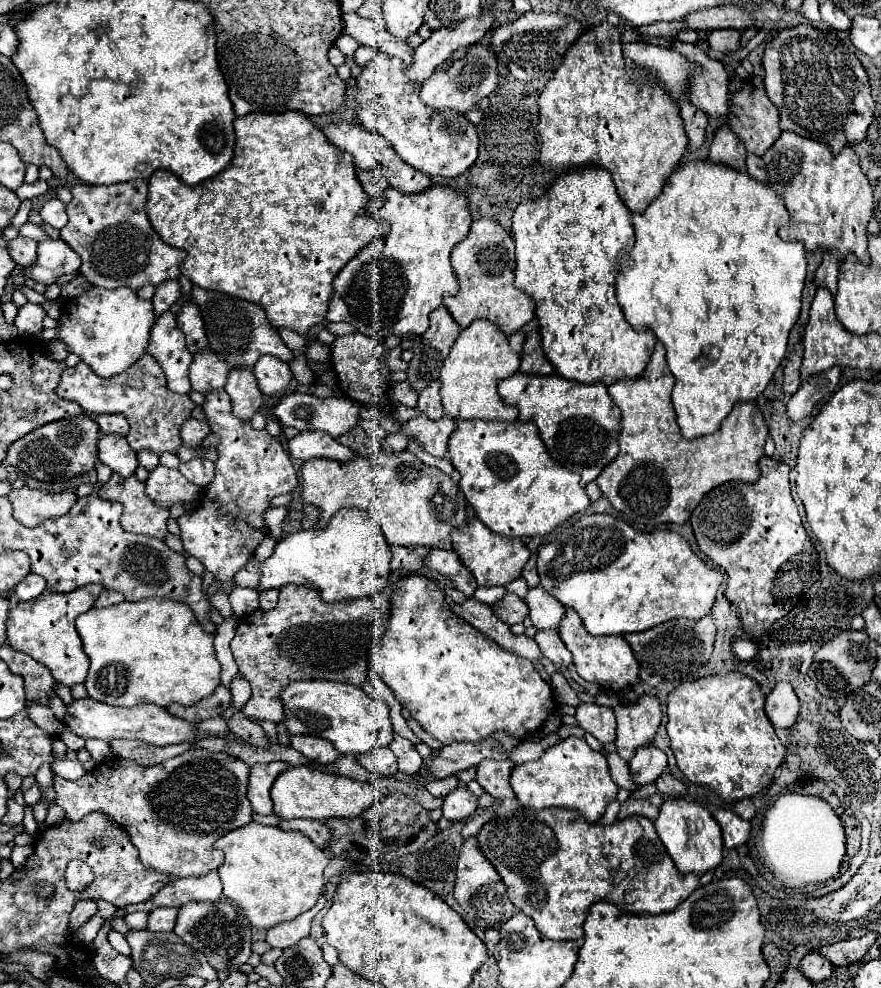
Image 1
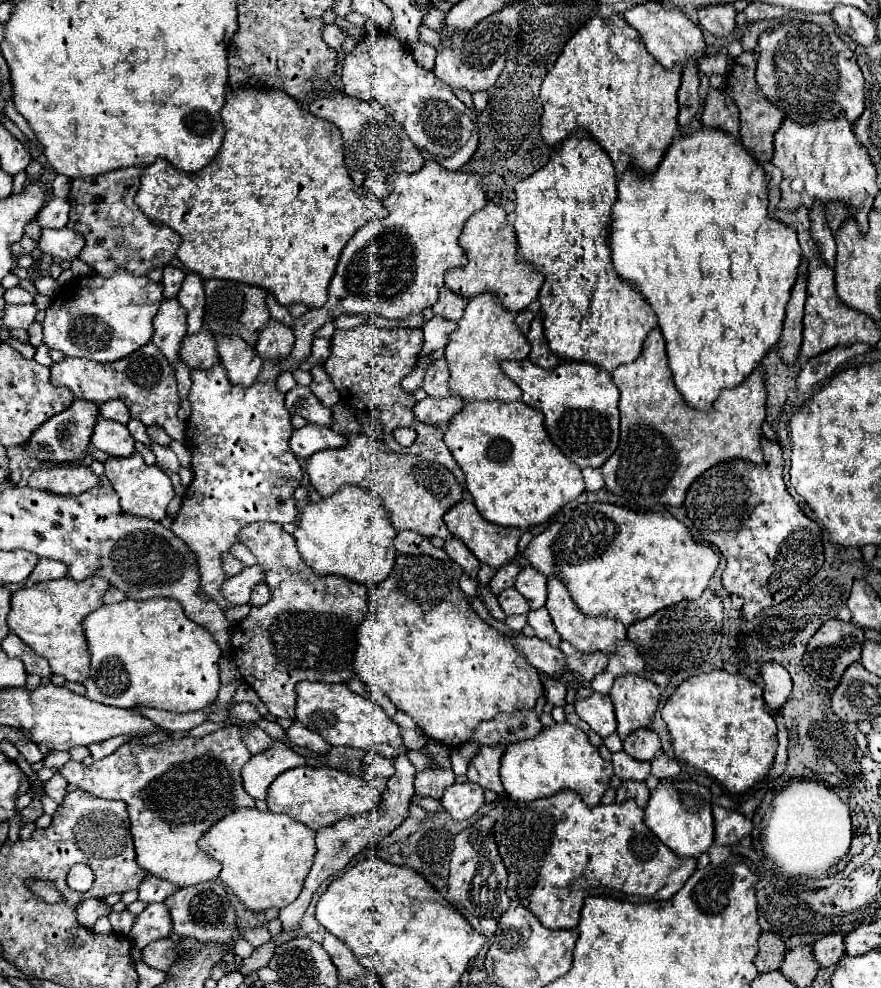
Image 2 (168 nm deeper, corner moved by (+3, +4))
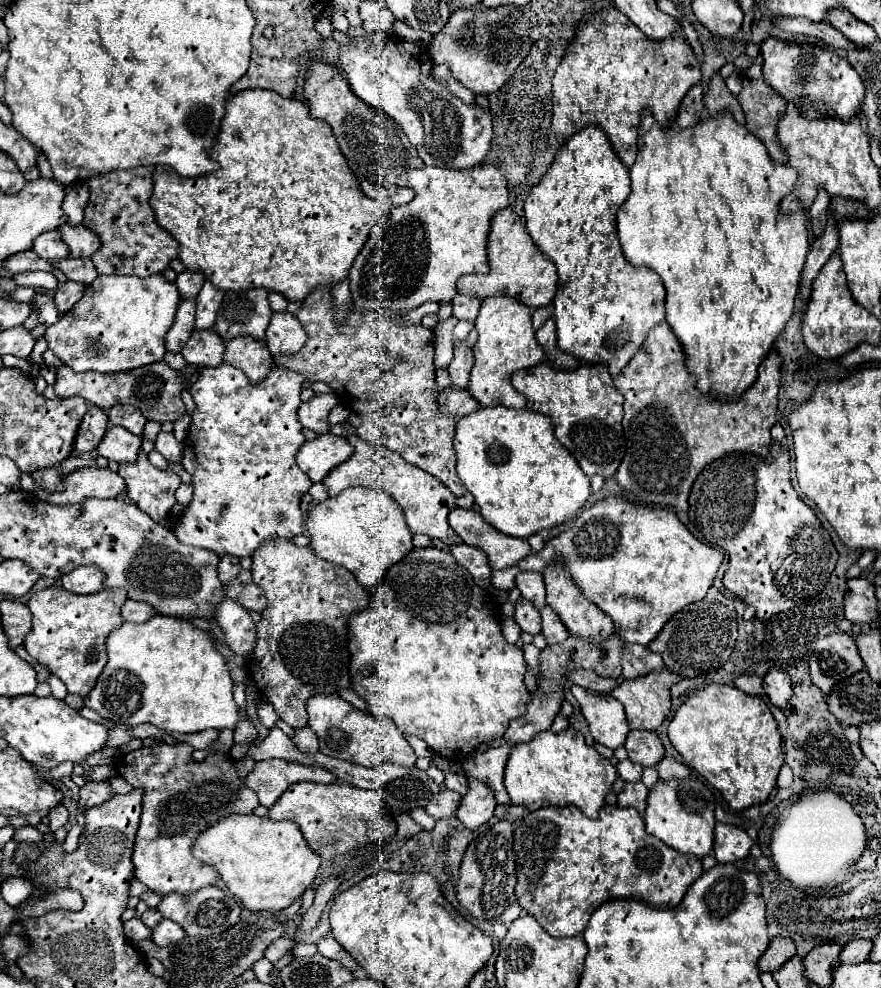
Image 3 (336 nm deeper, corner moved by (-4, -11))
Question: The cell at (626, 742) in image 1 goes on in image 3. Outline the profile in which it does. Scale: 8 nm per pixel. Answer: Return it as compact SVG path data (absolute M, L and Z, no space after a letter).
M663 667L661 671L651 671L643 677L637 679L625 679L621 685L617 685L611 695L625 707L627 713L627 721L631 729L647 729L647 731L655 731L663 719L667 717L667 713L671 711L671 687L679 681L681 677L673 671L669 671L667 667Z

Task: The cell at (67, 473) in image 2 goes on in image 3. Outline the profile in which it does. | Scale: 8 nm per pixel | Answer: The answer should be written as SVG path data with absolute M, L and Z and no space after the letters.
M83 467L63 477L65 491L63 493L47 493L37 491L37 495L49 503L65 505L65 503L83 503L85 499L99 497L99 499L115 499L119 493L125 491L125 481L119 473L113 473L109 467Z

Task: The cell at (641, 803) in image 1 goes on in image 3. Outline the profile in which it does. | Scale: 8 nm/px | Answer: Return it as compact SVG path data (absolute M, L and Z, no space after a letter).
M643 781L625 783L623 791L617 795L617 805L619 807L635 807L643 815L645 803L647 803L647 793L649 793L649 789L643 785Z

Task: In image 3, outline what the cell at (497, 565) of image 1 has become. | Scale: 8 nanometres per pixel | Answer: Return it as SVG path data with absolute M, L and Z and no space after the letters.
M455 507L449 513L449 525L467 545L483 547L483 551L489 557L491 569L513 567L513 565L517 565L519 559L523 559L525 555L531 553L527 539L509 537L509 535L497 531L475 509Z

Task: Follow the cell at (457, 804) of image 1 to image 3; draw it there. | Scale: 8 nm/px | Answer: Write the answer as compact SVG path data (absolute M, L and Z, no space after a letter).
M459 769L463 777L467 777L467 795L461 799L457 817L467 829L477 829L479 825L487 823L497 807L497 801L493 797L493 791L479 779L473 779L465 773L465 769Z

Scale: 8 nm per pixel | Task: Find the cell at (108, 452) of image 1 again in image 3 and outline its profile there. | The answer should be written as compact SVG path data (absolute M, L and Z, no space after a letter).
M109 427L101 443L97 445L97 453L117 463L133 463L141 449L143 437L133 435L125 427Z

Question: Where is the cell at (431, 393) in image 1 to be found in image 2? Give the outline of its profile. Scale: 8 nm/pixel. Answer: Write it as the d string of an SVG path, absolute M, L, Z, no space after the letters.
M436 360L430 364L430 368L426 370L422 388L430 398L446 398L448 392L448 368L444 360Z

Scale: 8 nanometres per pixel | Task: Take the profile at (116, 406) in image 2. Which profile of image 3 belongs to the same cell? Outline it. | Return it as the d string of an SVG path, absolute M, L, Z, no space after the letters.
M115 405L107 411L107 415L109 415L111 425L121 425L135 435L141 435L143 427L147 423L143 413L139 409L135 409L133 405Z

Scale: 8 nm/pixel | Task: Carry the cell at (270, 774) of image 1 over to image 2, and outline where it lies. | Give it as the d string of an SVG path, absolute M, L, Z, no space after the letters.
M276 742L272 748L256 756L250 756L246 766L242 768L244 790L256 800L266 800L268 786L274 782L278 774L296 766L304 766L304 764L306 764L304 756L296 754L286 744Z

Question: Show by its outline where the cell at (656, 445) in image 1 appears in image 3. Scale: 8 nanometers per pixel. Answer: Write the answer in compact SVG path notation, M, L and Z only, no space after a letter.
M663 321L655 325L645 343L623 367L613 385L623 393L623 429L631 441L615 477L627 491L627 497L643 507L671 507L687 511L687 497L693 481L705 463L713 463L729 451L749 451L769 459L771 427L777 413L777 391L781 379L781 355L771 351L763 363L753 387L735 401L717 401L697 389L697 379L687 371L687 355Z

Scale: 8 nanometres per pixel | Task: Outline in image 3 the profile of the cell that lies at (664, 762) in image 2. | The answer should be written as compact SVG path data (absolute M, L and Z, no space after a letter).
M663 757L659 763L657 763L657 771L659 771L659 777L661 779L685 779L689 777L689 767L683 765L681 761L673 759L673 757Z

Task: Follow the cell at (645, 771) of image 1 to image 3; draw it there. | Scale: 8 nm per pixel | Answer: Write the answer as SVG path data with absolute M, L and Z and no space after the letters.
M645 729L629 731L625 749L629 753L629 759L639 763L641 767L655 767L663 759L663 745L655 731Z

